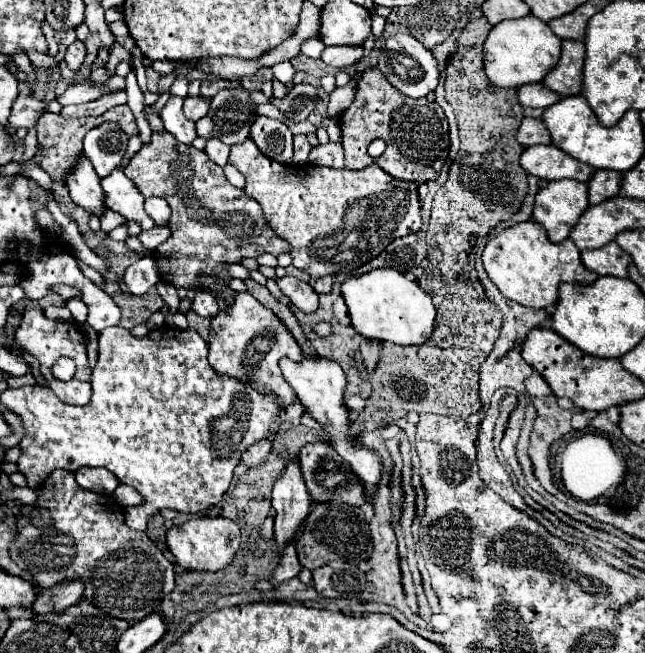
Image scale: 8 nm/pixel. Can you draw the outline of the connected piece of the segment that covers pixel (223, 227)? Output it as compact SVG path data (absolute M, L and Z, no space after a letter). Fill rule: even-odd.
M169 132L153 134L151 144L145 144L129 162L125 176L133 180L143 196L159 196L171 206L171 218L167 222L171 236L153 250L165 284L195 292L205 290L217 296L213 288L199 282L201 276L217 278L221 284L229 286L233 276L227 272L227 264L239 264L243 258L257 258L265 252L275 256L291 252L291 246L267 226L255 198L231 186L223 168L211 162L205 152L177 142Z

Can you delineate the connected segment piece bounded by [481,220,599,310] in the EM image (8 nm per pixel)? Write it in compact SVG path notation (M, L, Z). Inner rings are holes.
M529 220L515 224L495 238L491 238L483 250L483 266L493 284L513 302L529 308L547 308L557 302L557 288L561 282L569 284L593 284L599 276L589 272L579 256L579 248L573 240L553 244L541 224Z

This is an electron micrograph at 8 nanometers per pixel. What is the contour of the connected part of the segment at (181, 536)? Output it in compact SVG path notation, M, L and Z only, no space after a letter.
M191 518L179 526L171 526L167 532L167 548L175 556L175 562L191 572L217 572L223 570L235 556L241 544L239 526L229 518Z

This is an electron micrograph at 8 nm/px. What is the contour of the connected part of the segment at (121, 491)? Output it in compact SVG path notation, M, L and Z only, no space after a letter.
M125 484L117 486L117 490L115 490L115 498L117 498L117 502L119 502L121 506L125 506L125 508L129 508L129 506L139 506L139 504L145 502L143 496L141 496L135 488L125 486Z

